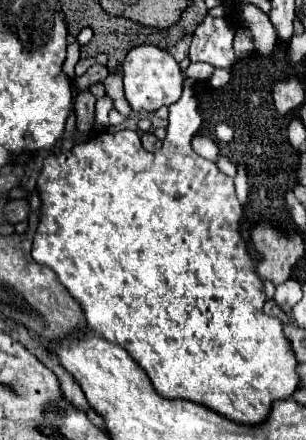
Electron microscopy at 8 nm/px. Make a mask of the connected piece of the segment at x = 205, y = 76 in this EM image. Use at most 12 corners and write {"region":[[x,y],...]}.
{"region":[[191,63],[186,78],[207,81],[214,67],[208,63]]}

